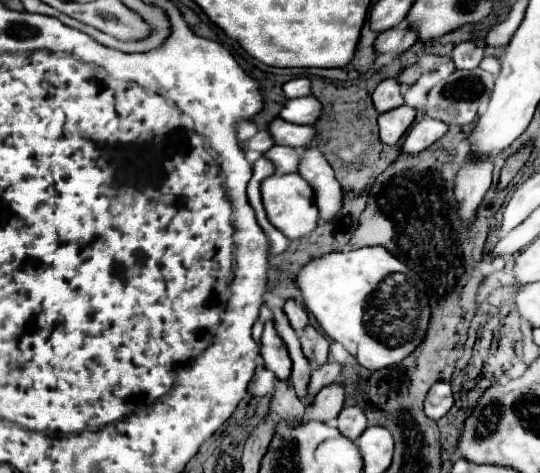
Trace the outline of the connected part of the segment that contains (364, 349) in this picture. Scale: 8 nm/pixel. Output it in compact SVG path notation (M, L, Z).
M370 246L350 252L332 252L322 258L310 260L296 276L298 288L302 292L306 308L316 316L320 328L336 342L340 342L356 360L368 370L382 370L394 364L400 364L418 344L424 340L428 324L430 324L430 310L428 294L422 278L392 256L382 246Z

